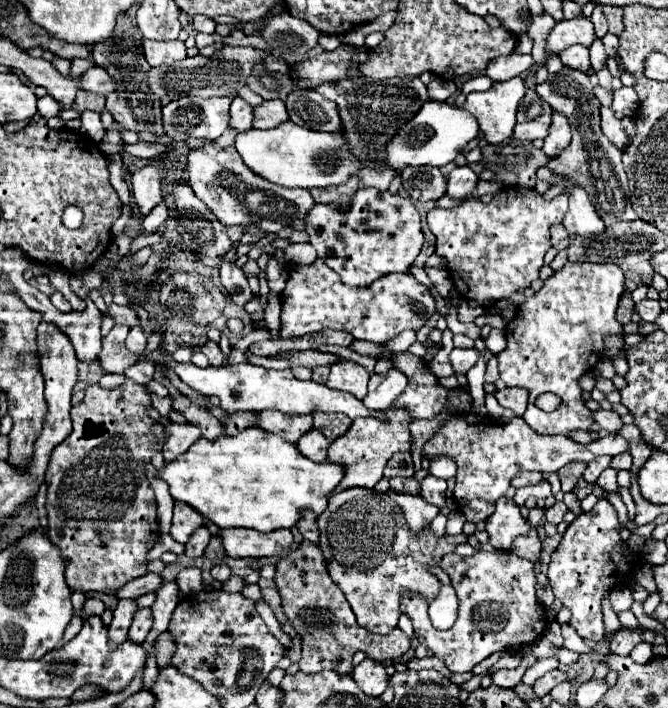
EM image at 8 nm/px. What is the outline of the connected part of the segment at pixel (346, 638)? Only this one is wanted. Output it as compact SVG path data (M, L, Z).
M303 540L297 550L283 556L277 564L275 582L283 598L285 614L303 638L303 656L299 660L301 672L315 674L321 670L335 670L339 674L349 674L349 670L353 668L351 658L359 650L377 662L397 660L409 650L409 636L401 628L393 630L387 636L381 636L363 630L355 622L349 602L343 598L343 592L327 574L327 560L317 544Z

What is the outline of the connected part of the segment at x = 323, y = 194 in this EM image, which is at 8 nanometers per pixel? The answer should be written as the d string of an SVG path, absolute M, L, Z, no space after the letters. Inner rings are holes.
M349 178L347 184L339 184L339 186L327 186L323 190L319 188L311 188L311 196L315 198L315 202L331 202L335 206L339 206L339 210L347 210L351 196L355 194L355 190L359 188L359 178Z

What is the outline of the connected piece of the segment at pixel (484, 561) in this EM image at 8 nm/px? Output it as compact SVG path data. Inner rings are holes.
M483 552L473 556L447 554L441 562L449 574L459 598L459 618L451 630L437 630L428 615L428 603L419 594L403 598L401 610L413 620L415 632L425 638L433 654L445 662L451 672L471 672L475 664L499 650L517 650L521 644L535 642L545 632L545 610L535 596L533 562L509 552Z

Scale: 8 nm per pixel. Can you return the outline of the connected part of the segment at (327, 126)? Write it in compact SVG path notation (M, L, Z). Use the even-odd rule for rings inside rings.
M295 90L285 100L291 122L297 126L307 126L319 132L341 130L341 120L335 102L323 98L315 90Z

